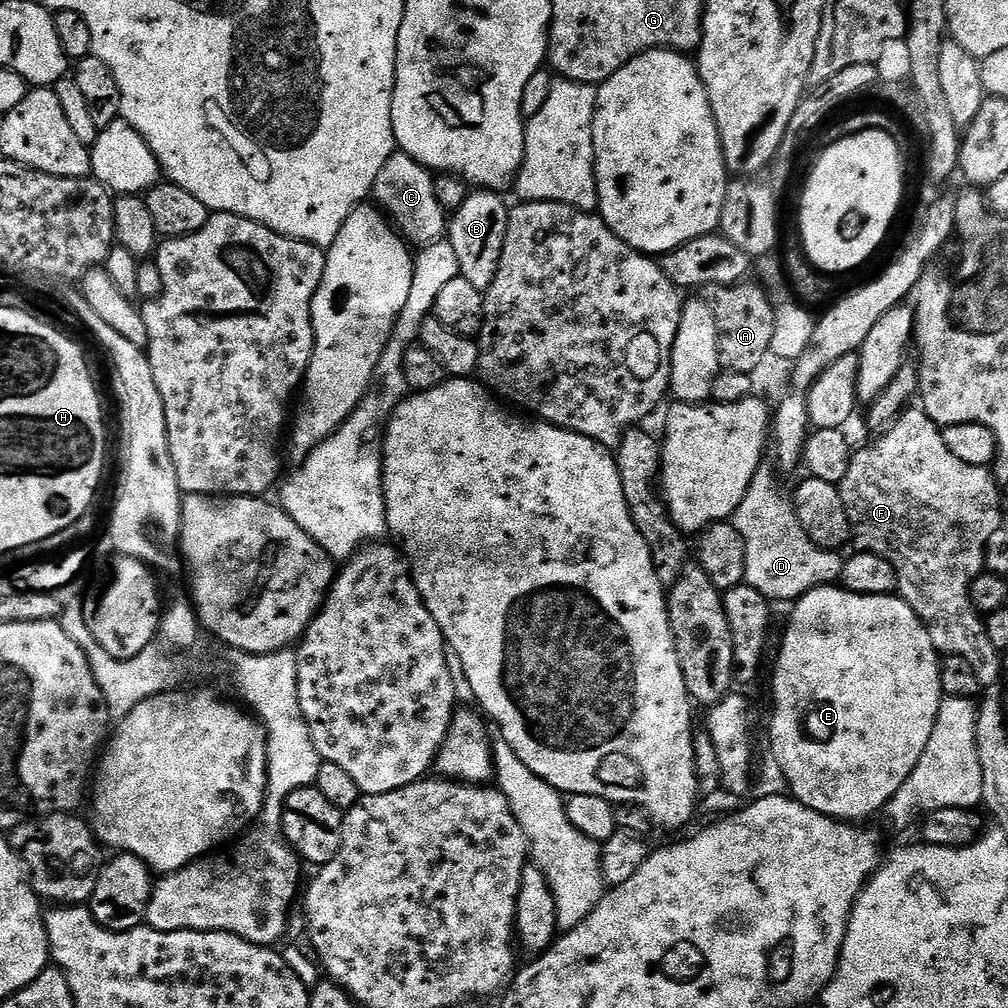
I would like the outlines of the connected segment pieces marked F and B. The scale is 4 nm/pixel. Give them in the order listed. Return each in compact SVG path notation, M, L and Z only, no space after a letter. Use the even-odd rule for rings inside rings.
M909 406L905 408L897 416L896 421L889 428L883 429L877 436L880 437L873 444L868 444L865 448L857 447L853 451L850 470L846 470L846 478L842 478L842 482L838 486L842 494L842 502L846 506L846 514L850 518L850 526L852 527L851 547L854 546L853 549L857 553L878 555L893 567L894 574L896 575L895 591L901 600L910 605L914 610L914 614L918 614L920 621L928 628L930 642L934 642L937 652L966 658L966 662L970 662L970 666L974 666L974 674L978 674L978 682L981 689L988 690L988 688L994 687L1000 680L1000 660L1002 660L1002 654L996 649L994 642L990 642L990 634L986 634L984 620L980 613L976 611L976 607L973 606L972 600L968 595L972 589L974 578L978 578L980 573L985 571L984 547L986 542L990 542L991 532L998 530L998 526L1002 523L1002 516L1000 516L1001 485L996 483L995 476L992 475L988 468L970 466L966 462L962 462L962 458L954 458L954 454L950 454L950 449L946 447L941 425L933 422L924 413L923 407Z
M496 190L469 191L466 202L457 212L451 213L446 224L446 239L450 246L454 246L454 254L458 257L458 270L466 282L470 282L479 292L487 292L490 282L494 282L494 274L498 274L498 262L502 258L502 246L506 242L506 226L508 225L509 205L504 205L504 200Z

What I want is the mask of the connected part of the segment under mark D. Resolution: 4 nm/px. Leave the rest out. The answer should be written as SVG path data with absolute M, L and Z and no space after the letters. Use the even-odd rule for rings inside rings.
M767 470L757 472L742 506L730 523L745 542L745 576L743 583L758 590L769 602L795 602L810 590L832 586L841 579L845 557L836 550L819 548L796 521L793 501L780 493L776 480Z

